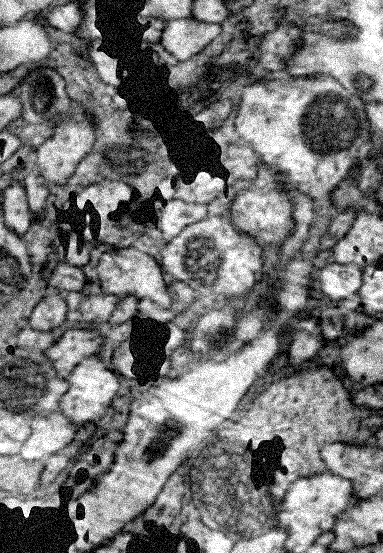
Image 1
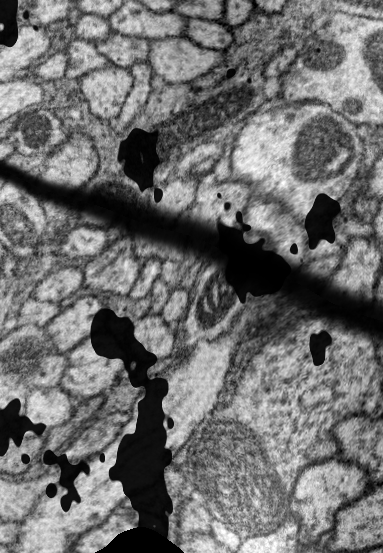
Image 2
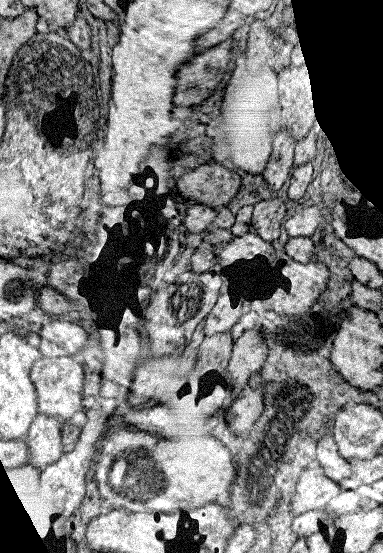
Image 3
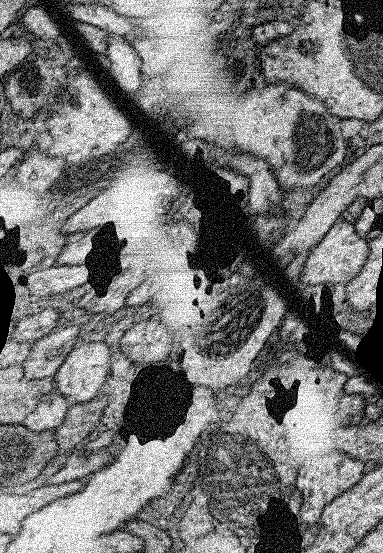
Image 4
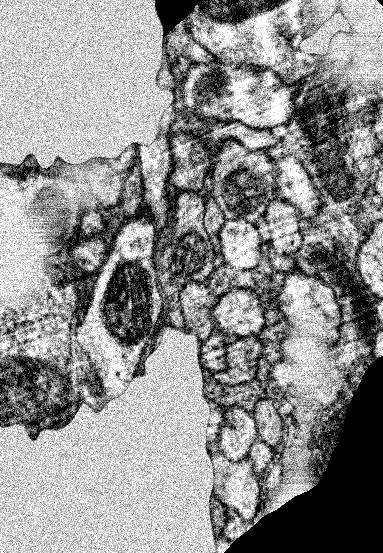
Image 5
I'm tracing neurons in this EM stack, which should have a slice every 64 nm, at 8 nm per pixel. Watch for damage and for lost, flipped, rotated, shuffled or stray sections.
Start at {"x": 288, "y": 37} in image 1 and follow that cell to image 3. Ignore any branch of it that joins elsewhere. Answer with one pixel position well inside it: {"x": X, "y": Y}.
{"x": 239, "y": 543}

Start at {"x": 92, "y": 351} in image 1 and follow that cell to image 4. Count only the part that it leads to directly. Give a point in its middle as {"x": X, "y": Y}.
{"x": 44, "y": 359}

